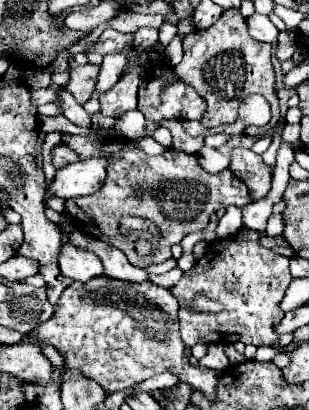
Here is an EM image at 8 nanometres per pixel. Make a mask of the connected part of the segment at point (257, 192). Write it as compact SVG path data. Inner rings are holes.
M235 147L231 151L229 171L247 185L251 201L259 201L259 199L267 197L267 193L271 189L271 173L273 171L263 163L261 155L253 153L251 149Z

